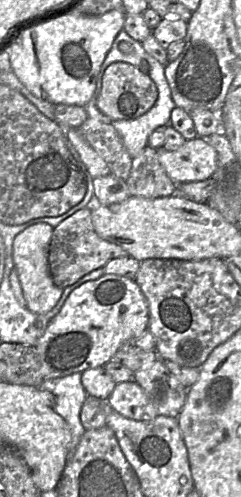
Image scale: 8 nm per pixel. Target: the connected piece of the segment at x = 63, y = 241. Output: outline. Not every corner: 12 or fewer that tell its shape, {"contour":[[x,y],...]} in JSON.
{"contour":[[91,207],[53,229],[48,264],[64,290],[122,247],[98,236]]}

